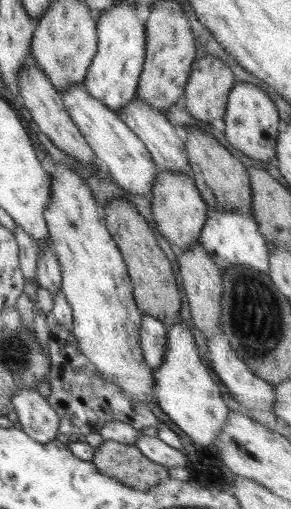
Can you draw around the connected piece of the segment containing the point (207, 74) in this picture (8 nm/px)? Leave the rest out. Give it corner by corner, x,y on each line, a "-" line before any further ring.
200,55
184,87
189,115
209,124
215,119
224,119
228,95
234,84
235,76
225,61
216,56

